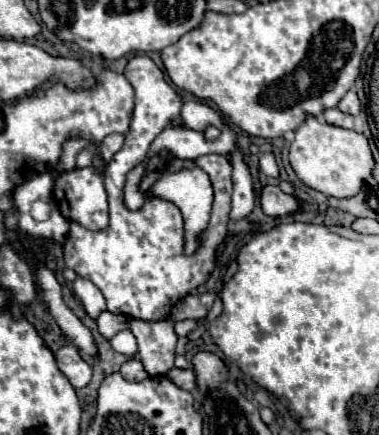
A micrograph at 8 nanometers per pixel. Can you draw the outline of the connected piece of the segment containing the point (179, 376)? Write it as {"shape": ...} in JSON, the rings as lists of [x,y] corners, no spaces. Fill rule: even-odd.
{"shape":[[[173,367],[171,373],[167,373],[167,377],[179,385],[181,389],[187,389],[187,391],[197,391],[197,381],[195,381],[195,371],[193,369],[177,369]]]}

